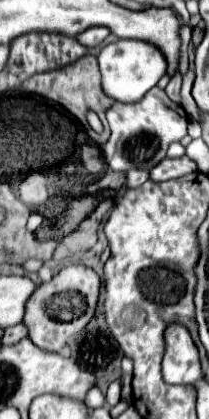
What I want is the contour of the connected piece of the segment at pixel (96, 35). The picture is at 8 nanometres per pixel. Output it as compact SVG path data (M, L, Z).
M91 27L87 31L83 31L79 35L79 41L87 47L97 47L105 37L109 35L109 29L103 29L103 27Z

